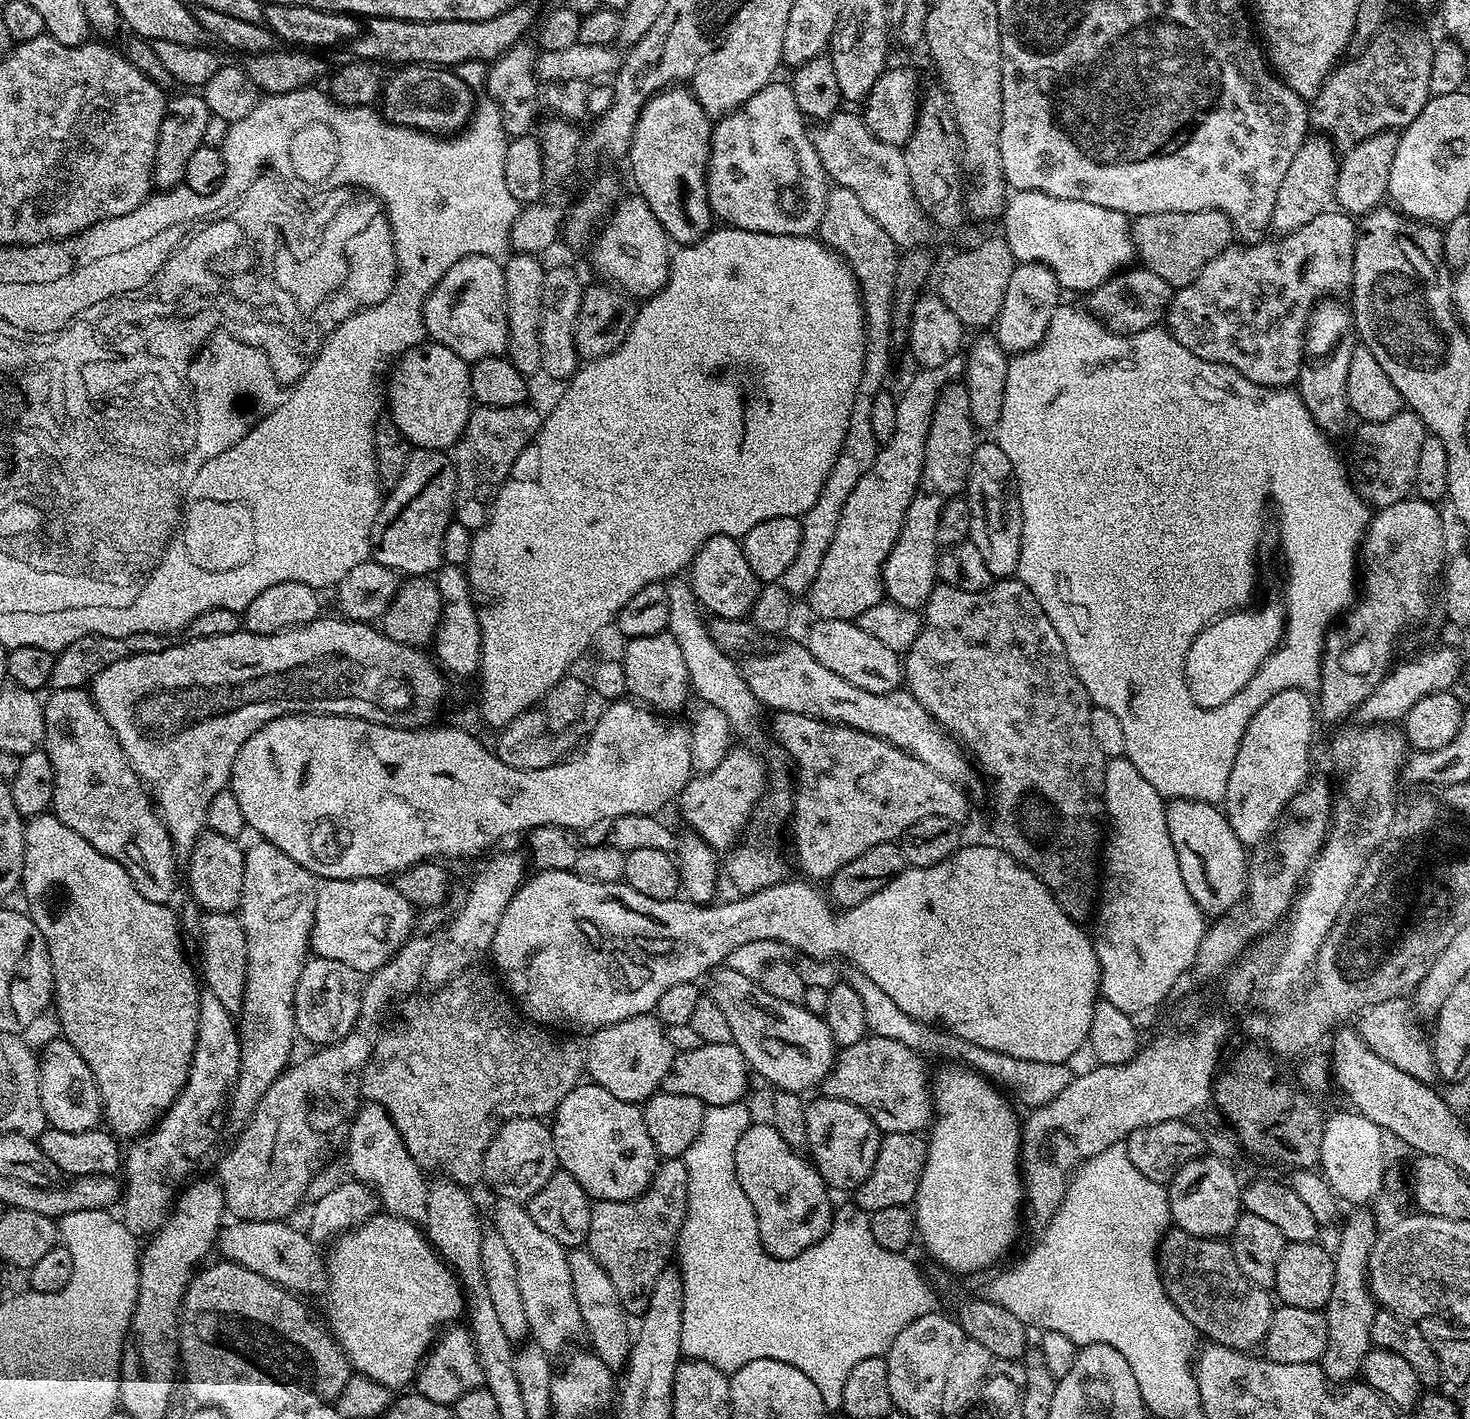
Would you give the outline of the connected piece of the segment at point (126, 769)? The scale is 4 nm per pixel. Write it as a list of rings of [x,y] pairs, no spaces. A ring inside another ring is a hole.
[[[57,688],[51,693],[44,706],[43,751],[48,753],[50,766],[54,766],[54,798],[51,811],[74,834],[82,834],[94,850],[114,858],[130,874],[138,894],[150,898],[150,902],[171,905],[176,892],[176,863],[178,857],[172,847],[172,839],[166,826],[160,820],[159,811],[154,807],[149,789],[132,764],[126,758],[112,727],[102,718],[98,706],[84,688]]]

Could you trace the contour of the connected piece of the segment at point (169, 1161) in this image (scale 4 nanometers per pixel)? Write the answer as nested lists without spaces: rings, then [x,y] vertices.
[[[207,990],[201,991],[200,994],[200,1013],[198,1014],[198,1034],[196,1035],[196,1045],[194,1046],[194,1058],[192,1065],[188,1071],[188,1077],[184,1083],[184,1088],[178,1094],[178,1098],[170,1105],[163,1116],[158,1118],[157,1122],[151,1126],[143,1135],[135,1137],[131,1141],[132,1144],[126,1148],[126,1155],[122,1160],[122,1219],[126,1230],[130,1230],[130,1234],[134,1234],[137,1238],[148,1238],[160,1229],[167,1219],[170,1207],[173,1205],[175,1196],[179,1188],[187,1181],[186,1176],[195,1168],[196,1164],[207,1154],[208,1150],[213,1146],[218,1134],[218,1128],[222,1124],[222,1110],[230,1100],[232,1085],[236,1082],[236,1075],[240,1069],[240,1037],[238,1033],[238,1024],[234,1019],[233,1013],[226,1010],[226,1006],[222,1006],[222,1002],[218,1002],[218,998],[214,998],[214,994],[210,994]]]

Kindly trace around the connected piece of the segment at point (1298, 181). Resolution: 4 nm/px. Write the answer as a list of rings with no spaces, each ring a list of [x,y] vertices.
[[[1324,134],[1309,135],[1298,154],[1294,154],[1294,162],[1290,162],[1285,176],[1282,177],[1282,183],[1278,186],[1271,231],[1276,234],[1293,232],[1298,230],[1298,226],[1306,226],[1310,218],[1318,218],[1318,214],[1329,211],[1334,204],[1339,169],[1338,152],[1332,140]]]

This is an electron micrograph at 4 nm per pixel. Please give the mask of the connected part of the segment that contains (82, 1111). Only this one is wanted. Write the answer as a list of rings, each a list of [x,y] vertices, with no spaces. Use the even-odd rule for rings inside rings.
[[[63,1038],[52,1040],[44,1049],[39,1049],[40,1093],[42,1094],[42,1110],[45,1121],[58,1130],[70,1130],[83,1133],[97,1127],[102,1120],[100,1095],[94,1082],[94,1074],[90,1074],[90,1066],[82,1062],[82,1054],[70,1046]]]

